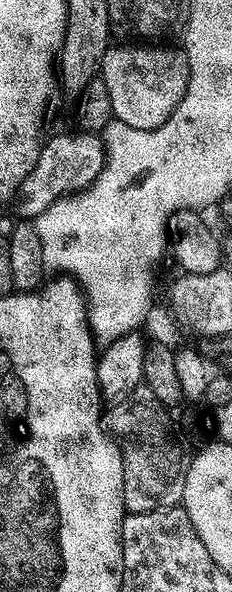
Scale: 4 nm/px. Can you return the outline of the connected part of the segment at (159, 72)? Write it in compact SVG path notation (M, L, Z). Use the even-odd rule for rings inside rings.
M109 46L100 61L98 77L106 85L112 106L111 118L124 121L133 129L158 129L184 100L188 88L188 58L179 46Z

